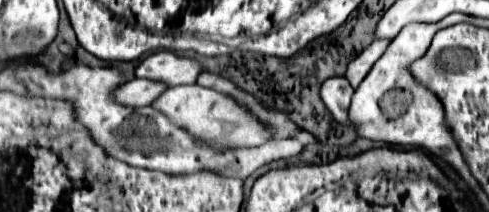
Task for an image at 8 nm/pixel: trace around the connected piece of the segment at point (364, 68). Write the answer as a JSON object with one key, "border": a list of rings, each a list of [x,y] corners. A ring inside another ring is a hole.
{"border":[[[375,39],[367,49],[363,49],[363,51],[349,63],[345,77],[349,79],[349,83],[351,83],[353,89],[357,89],[359,83],[367,77],[367,73],[371,71],[371,67],[375,65],[375,61],[385,53],[385,49],[387,49],[389,43],[391,43],[389,39]]]}

